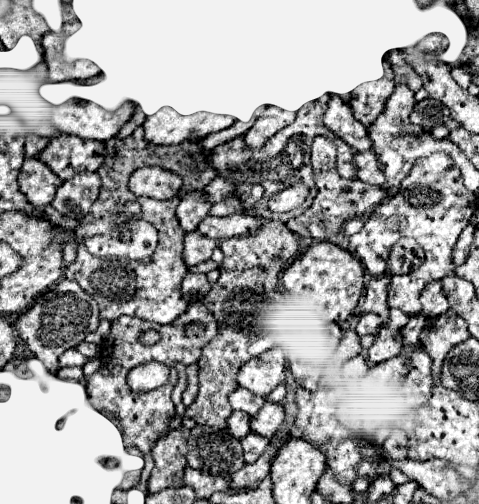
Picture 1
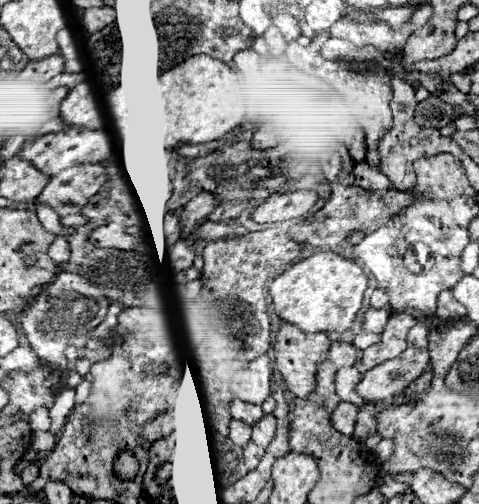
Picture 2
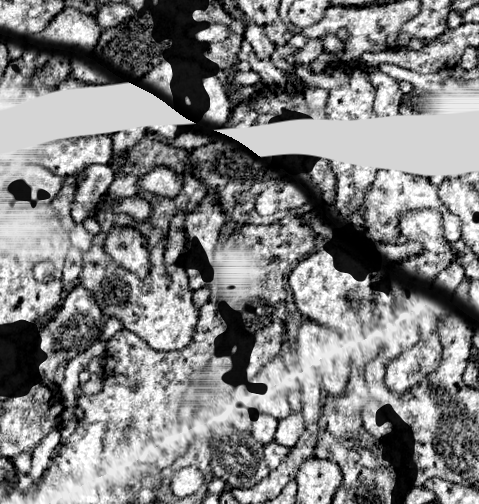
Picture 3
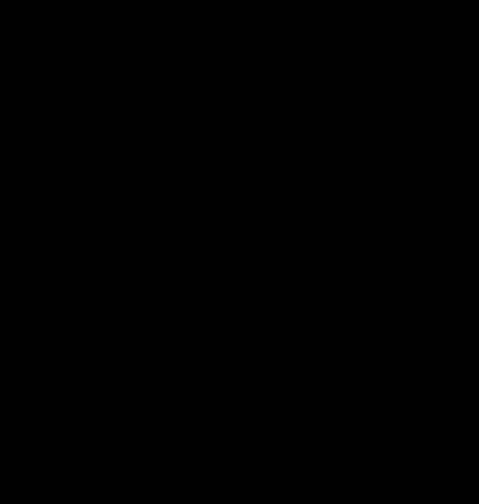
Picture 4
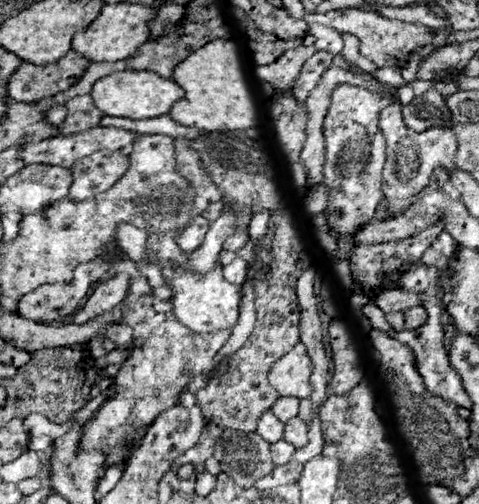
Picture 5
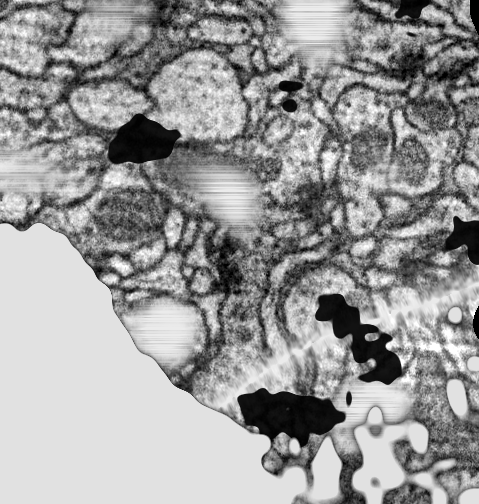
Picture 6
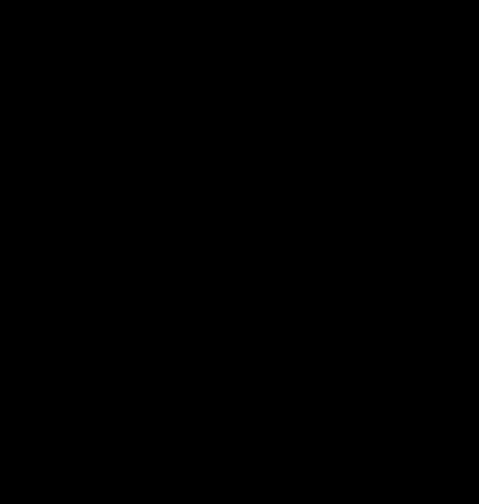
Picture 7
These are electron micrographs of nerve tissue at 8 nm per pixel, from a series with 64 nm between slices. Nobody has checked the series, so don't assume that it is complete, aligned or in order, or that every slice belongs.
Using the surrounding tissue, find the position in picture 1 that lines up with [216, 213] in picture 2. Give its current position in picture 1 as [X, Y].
[228, 205]

